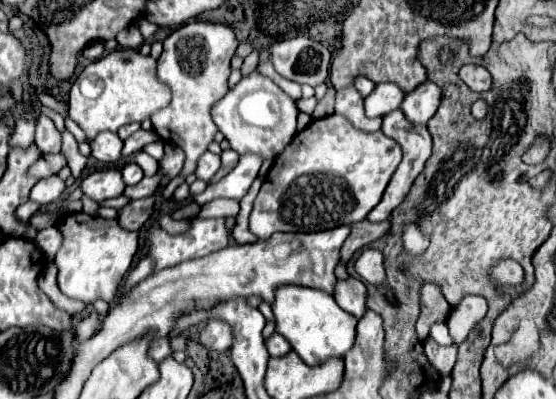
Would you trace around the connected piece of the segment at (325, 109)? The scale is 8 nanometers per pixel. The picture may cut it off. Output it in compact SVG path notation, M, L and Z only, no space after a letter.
M329 84L329 90L327 90L327 94L319 100L319 104L317 104L317 108L315 108L315 112L313 112L313 118L317 120L317 118L325 118L325 116L331 116L333 112L335 112L335 88Z

